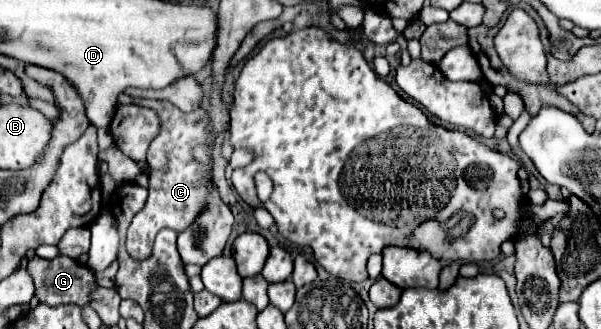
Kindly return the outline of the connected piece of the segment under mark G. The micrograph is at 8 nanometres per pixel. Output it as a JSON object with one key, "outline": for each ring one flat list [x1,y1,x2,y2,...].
{"outline":[[36,256,34,260,28,262,26,270,34,278,38,300,44,304,52,304,52,306,78,304,78,306,84,306,84,304,88,304,90,292,96,288,96,278,90,272,90,268,86,264,80,264,72,258,68,258,68,256,56,256,54,260,44,260,44,258]]}

